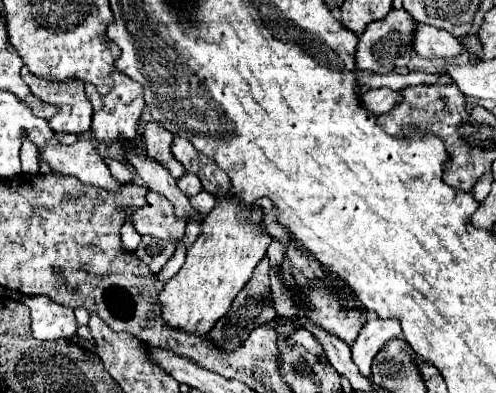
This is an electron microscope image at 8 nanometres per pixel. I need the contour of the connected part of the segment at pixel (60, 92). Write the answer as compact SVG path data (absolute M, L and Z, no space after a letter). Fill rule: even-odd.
M26 66L22 68L22 78L30 86L32 94L48 104L60 106L58 114L48 122L54 132L82 134L90 132L90 100L86 100L82 80L46 82L34 76Z

